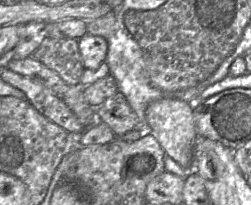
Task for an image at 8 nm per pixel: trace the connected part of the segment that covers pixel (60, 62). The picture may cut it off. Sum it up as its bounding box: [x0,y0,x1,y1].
[31,38,85,86]

